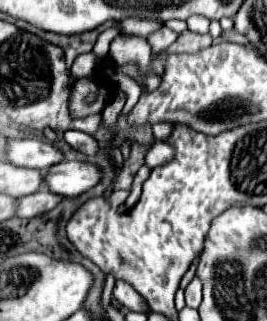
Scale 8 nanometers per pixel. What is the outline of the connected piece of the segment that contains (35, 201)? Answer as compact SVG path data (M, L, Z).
M35 192L31 196L23 196L19 198L19 208L17 208L17 216L19 218L35 218L39 214L45 214L53 208L57 208L63 200L67 200L65 196L55 196L53 192Z

